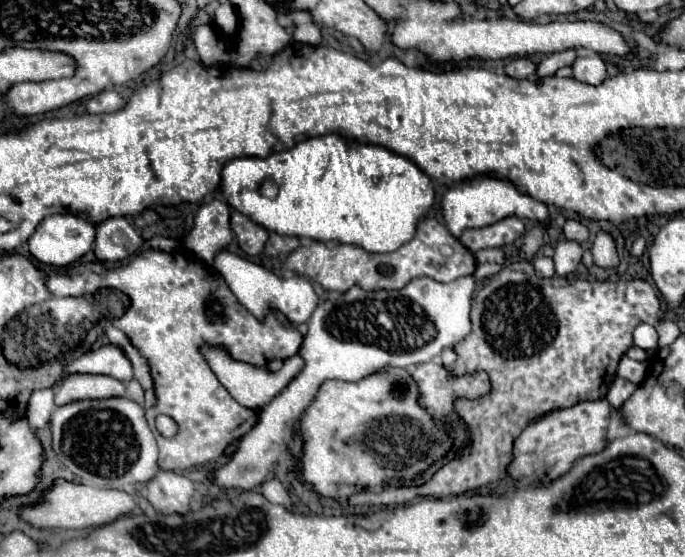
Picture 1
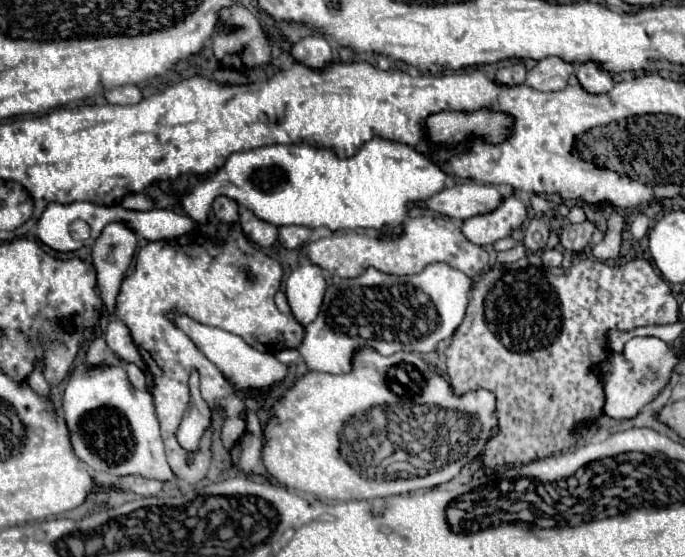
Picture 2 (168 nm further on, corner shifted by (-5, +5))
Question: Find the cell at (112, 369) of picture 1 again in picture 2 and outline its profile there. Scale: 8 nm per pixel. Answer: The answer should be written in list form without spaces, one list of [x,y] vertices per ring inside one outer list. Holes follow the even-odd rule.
[[[113,318],[109,322],[107,332],[105,332],[105,340],[107,340],[107,346],[113,350],[113,354],[121,362],[125,362],[125,364],[127,362],[133,362],[139,368],[143,368],[143,358],[141,358],[141,354],[137,352],[135,344],[133,344],[133,338],[129,334],[129,328],[121,320]]]

